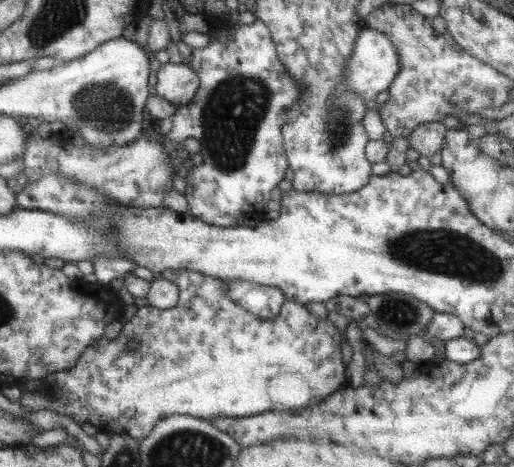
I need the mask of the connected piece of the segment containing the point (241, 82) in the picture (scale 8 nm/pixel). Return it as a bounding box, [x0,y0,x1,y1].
[158,19,303,227]

